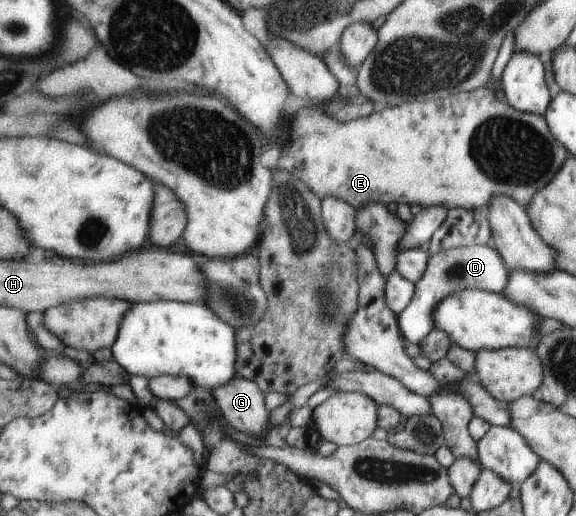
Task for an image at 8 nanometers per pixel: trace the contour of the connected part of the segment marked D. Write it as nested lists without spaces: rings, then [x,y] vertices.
[[[475,245],[438,251],[429,254],[426,269],[421,278],[415,283],[416,295],[399,316],[399,328],[403,337],[413,344],[420,344],[434,329],[433,313],[438,309],[441,301],[466,289],[481,289],[494,293],[501,293],[508,288],[510,271],[501,254],[492,245]]]

